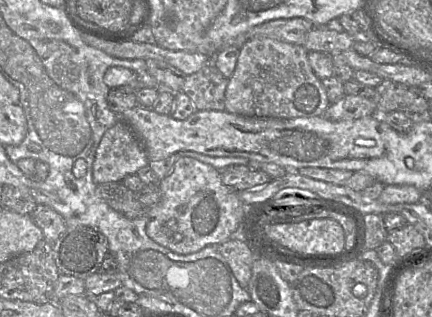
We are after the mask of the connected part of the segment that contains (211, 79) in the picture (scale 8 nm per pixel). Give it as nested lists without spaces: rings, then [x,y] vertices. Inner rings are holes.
[[[212,60],[196,73],[187,75],[181,92],[191,100],[196,110],[225,111],[225,91],[229,79]]]

